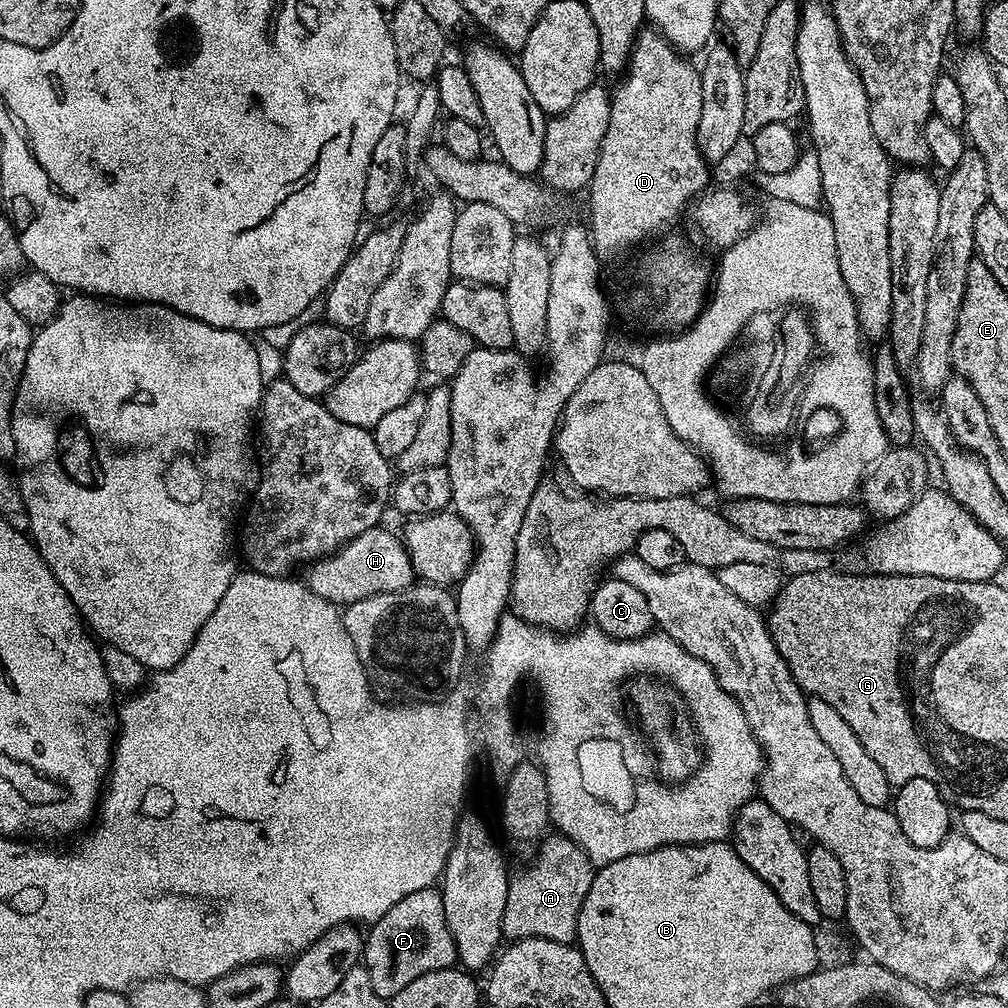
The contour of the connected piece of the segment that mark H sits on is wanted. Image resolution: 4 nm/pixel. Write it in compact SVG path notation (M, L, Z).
M377 526L358 534L343 548L317 560L307 569L306 583L308 589L318 598L328 600L337 606L347 606L362 598L370 598L383 592L401 592L414 583L412 563L404 541L399 535L387 532L384 526Z

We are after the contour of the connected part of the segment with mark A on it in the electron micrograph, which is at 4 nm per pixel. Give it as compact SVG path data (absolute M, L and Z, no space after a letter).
M545 835L538 847L540 853L536 856L536 865L529 872L509 879L506 910L502 918L503 935L509 941L537 936L571 944L576 939L582 902L586 902L586 894L590 894L594 866L588 861L588 855L567 836Z

